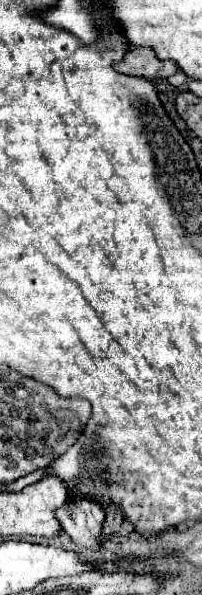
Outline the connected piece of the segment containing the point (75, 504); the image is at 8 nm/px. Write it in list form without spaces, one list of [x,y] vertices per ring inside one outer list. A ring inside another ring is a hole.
[[[68,495],[66,507],[56,511],[56,519],[78,545],[88,549],[100,547],[104,509],[94,505],[90,499],[78,499],[78,495]]]

